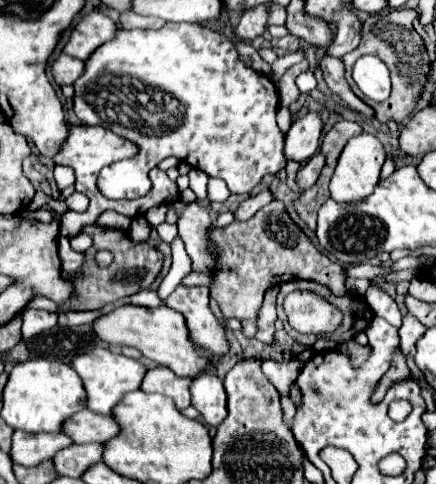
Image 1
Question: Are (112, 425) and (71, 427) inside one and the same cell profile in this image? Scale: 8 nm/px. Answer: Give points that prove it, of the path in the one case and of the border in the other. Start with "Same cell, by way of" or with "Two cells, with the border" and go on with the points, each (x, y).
Same cell, by way of (92, 421)

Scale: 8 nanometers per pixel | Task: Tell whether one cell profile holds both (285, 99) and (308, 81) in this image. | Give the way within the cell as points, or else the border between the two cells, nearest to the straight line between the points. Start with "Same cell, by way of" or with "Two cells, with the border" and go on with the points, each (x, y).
Two cells, with the border (301, 93), (300, 90), (298, 90), (298, 86), (296, 86), (296, 78), (299, 75), (302, 75), (302, 73), (308, 71), (309, 69)

